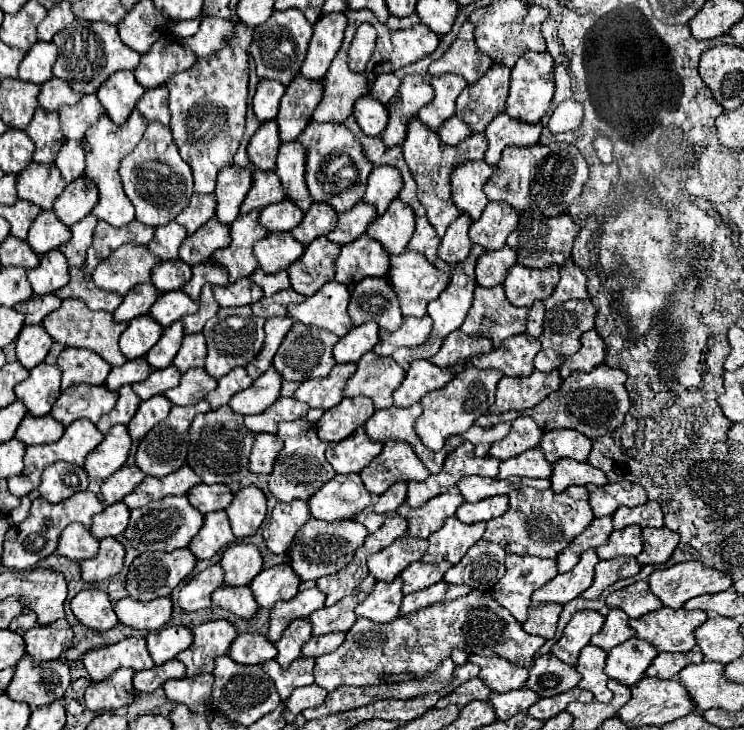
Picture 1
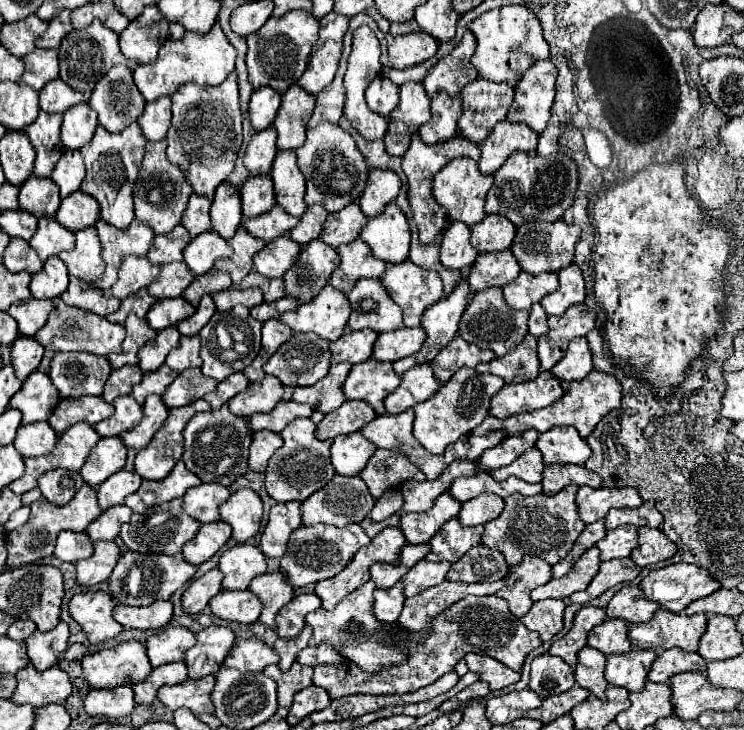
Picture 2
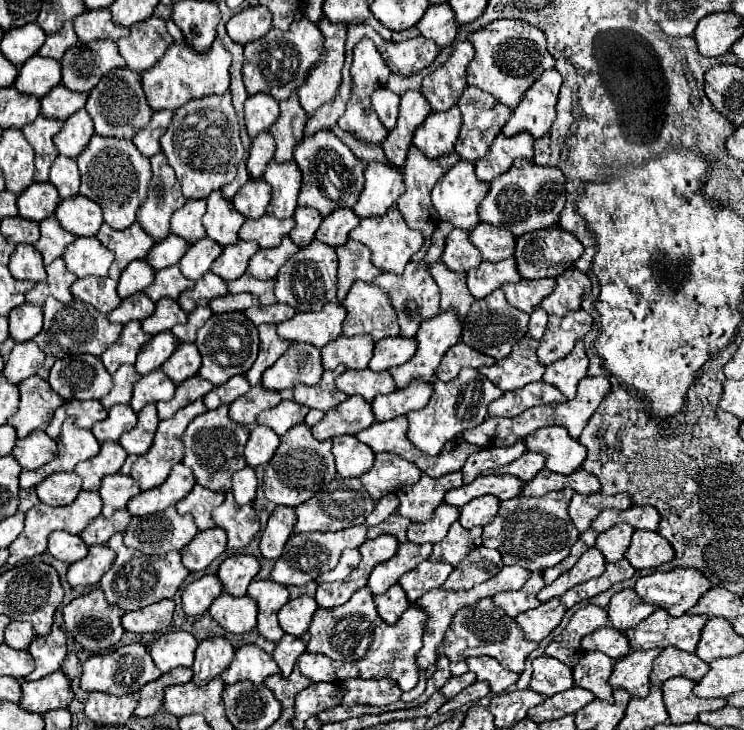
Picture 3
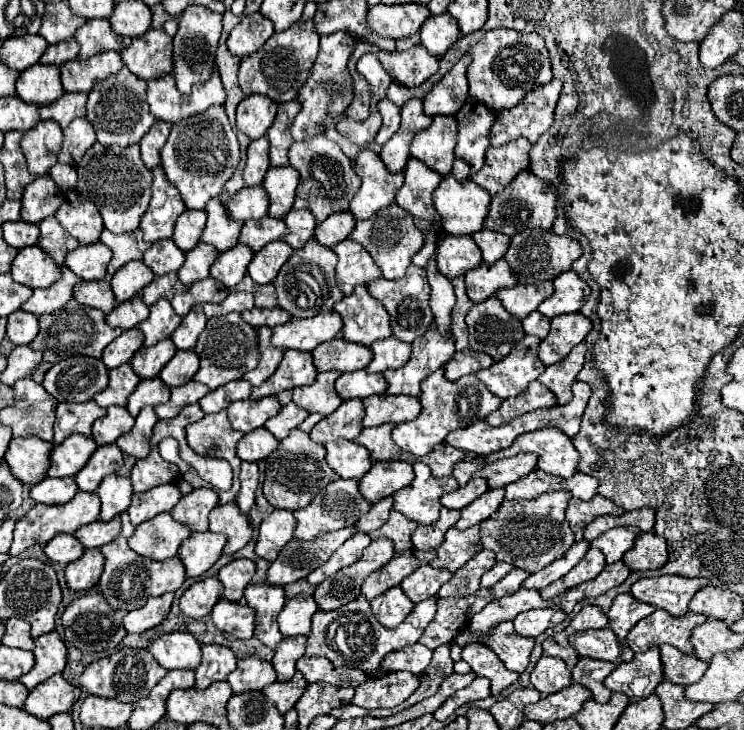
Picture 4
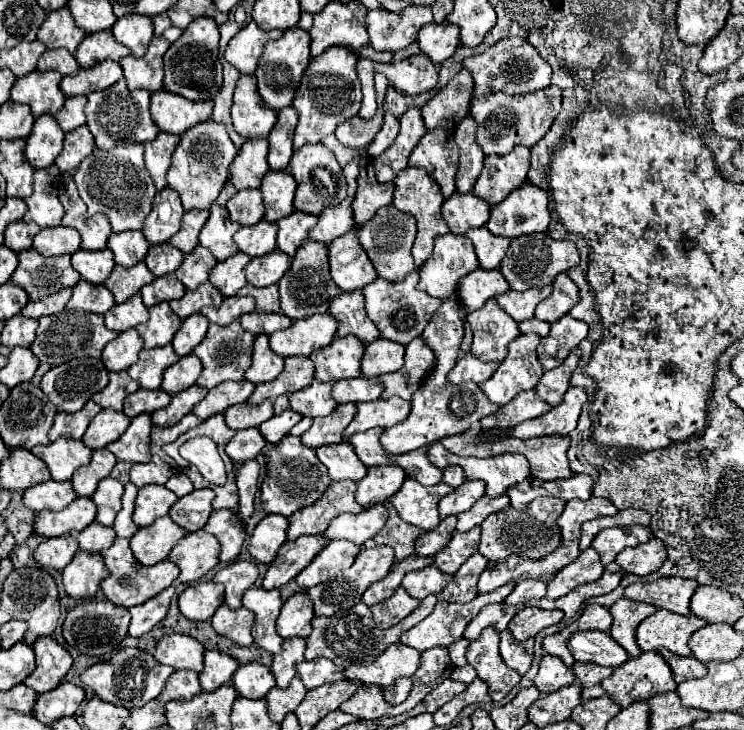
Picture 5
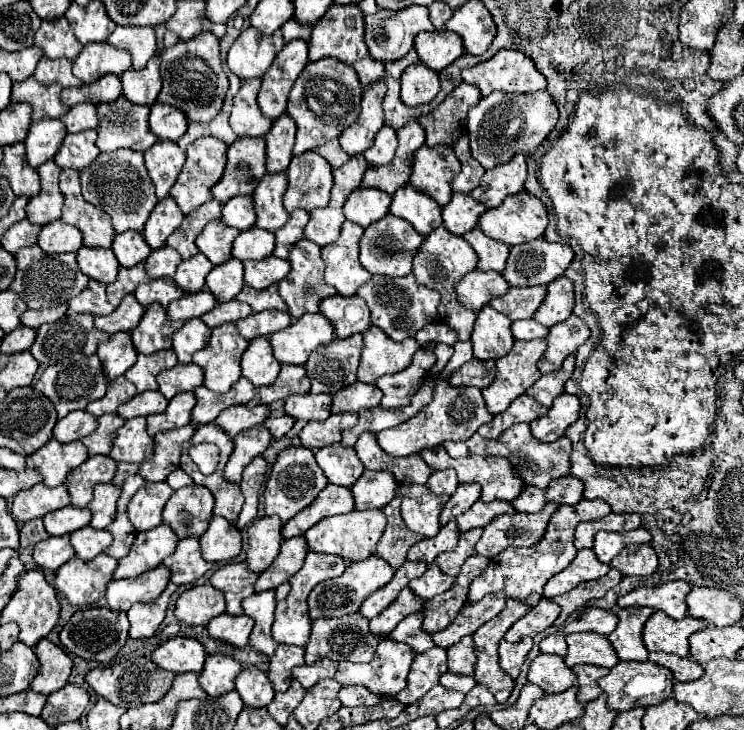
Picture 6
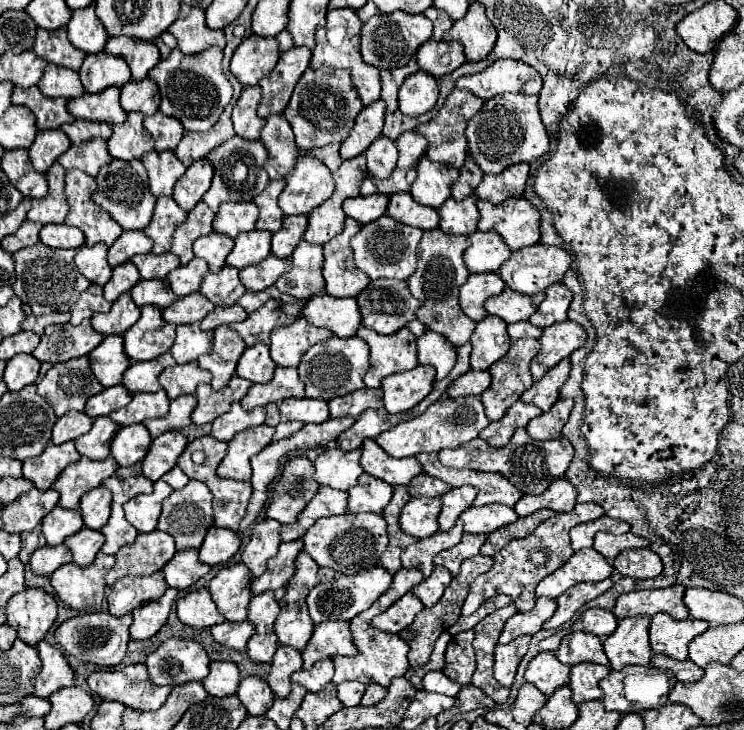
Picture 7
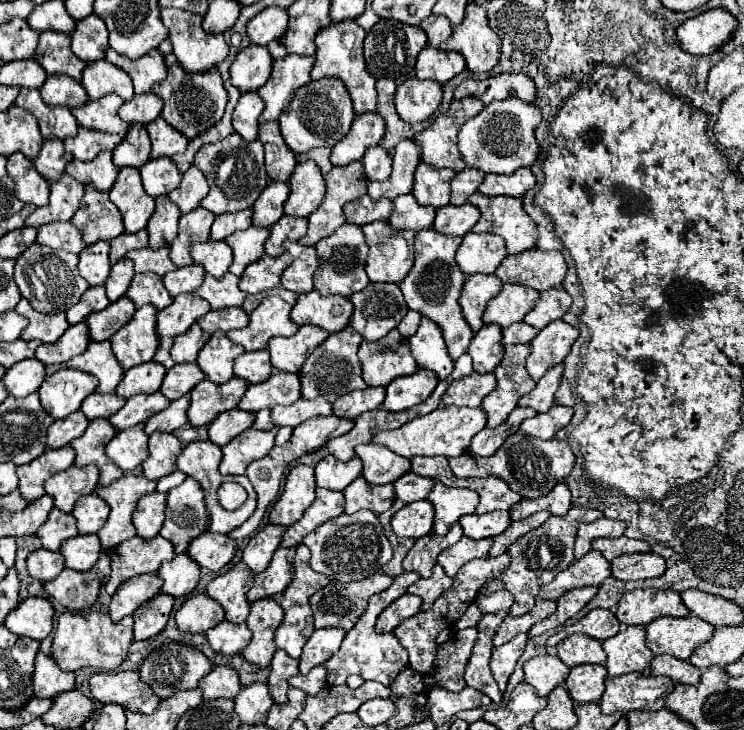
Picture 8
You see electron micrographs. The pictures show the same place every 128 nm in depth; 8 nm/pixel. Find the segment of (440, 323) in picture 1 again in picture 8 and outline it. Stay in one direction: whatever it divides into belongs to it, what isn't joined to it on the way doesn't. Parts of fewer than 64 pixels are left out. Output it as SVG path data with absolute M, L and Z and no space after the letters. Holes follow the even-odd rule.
M416 370L414 374L394 378L394 382L386 388L384 408L390 412L408 410L420 402L424 402L438 384L438 376L432 370Z

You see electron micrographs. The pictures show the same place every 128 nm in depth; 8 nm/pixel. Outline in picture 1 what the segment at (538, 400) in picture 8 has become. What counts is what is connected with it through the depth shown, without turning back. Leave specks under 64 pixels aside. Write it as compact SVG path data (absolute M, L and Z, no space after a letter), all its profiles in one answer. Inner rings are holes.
M588 330L582 336L582 348L570 358L566 358L558 370L562 378L568 378L574 370L588 372L590 368L594 368L596 364L602 364L604 360L606 360L606 342L600 338L596 330Z

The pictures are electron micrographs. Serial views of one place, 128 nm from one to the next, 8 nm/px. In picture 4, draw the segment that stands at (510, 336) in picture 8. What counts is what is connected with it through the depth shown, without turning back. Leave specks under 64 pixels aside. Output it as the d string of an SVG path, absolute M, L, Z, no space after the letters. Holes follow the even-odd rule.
M534 310L532 314L528 314L528 316L522 320L522 324L524 324L526 334L534 334L534 336L538 336L538 338L546 338L548 328L550 328L550 320L548 320L546 316L542 316L538 310Z

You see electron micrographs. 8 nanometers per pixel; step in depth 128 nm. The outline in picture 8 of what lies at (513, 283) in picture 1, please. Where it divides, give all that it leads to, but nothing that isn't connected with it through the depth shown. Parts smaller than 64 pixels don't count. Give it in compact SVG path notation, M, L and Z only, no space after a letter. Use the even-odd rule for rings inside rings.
M504 284L502 292L488 300L482 320L486 324L494 322L502 328L508 328L510 324L524 320L524 316L534 308L538 298L540 294L536 290L528 290L528 286Z

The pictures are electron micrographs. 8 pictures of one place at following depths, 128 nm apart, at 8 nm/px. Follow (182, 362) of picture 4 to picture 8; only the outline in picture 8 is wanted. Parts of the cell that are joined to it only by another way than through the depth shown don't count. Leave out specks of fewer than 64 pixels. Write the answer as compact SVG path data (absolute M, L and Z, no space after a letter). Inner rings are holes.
M174 364L162 382L160 392L168 398L168 400L176 400L184 394L188 394L196 384L200 384L204 380L204 372L198 368L198 364Z

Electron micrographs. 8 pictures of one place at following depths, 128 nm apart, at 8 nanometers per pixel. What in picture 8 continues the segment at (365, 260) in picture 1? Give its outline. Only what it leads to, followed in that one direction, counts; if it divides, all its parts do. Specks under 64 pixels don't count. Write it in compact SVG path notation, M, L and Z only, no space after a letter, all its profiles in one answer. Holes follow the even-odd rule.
M342 224L338 230L334 230L328 238L320 240L316 244L316 250L320 254L320 268L314 274L314 288L326 296L326 294L338 294L338 296L352 296L354 292L362 292L370 280L364 272L364 258L368 254L364 234L360 226L354 224Z

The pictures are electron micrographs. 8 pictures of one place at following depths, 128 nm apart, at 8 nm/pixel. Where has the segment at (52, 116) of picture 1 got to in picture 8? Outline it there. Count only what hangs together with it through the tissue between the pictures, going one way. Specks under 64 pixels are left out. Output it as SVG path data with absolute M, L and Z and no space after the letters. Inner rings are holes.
M48 138L42 144L42 148L34 160L34 166L46 180L56 180L56 178L60 178L60 174L64 172L66 164L72 158L74 156L64 150L64 144L60 138Z

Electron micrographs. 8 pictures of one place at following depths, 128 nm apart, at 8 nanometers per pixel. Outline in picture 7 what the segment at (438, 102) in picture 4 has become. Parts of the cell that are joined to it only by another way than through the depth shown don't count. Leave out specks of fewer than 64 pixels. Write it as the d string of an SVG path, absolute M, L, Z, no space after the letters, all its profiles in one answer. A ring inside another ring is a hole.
M454 88L454 90L448 94L448 98L446 98L446 102L442 104L442 108L438 110L438 114L436 114L430 122L420 124L420 126L416 128L416 132L420 132L422 136L426 136L428 142L430 142L430 144L428 144L428 150L426 150L426 156L428 156L432 162L444 162L444 164L450 164L450 166L456 166L456 168L462 166L462 162L464 162L464 158L466 158L466 152L468 152L464 128L466 128L468 120L482 108L482 104L484 104L484 100L478 98L478 96L474 96L472 92Z

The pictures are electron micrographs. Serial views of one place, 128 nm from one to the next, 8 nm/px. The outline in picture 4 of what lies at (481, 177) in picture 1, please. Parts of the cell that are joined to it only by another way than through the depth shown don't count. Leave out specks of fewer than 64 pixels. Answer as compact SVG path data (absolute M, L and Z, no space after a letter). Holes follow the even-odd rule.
M448 174L434 192L434 208L448 234L474 234L482 230L488 214L490 194L470 178L456 180Z

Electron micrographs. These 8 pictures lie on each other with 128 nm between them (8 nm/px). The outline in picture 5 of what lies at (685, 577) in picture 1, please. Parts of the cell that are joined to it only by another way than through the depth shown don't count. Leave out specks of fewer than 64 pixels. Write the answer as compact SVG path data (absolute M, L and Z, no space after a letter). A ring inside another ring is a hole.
M678 576L658 578L654 582L636 582L624 590L624 596L638 602L648 602L656 608L666 608L674 614L690 614L690 598L696 592L698 582Z

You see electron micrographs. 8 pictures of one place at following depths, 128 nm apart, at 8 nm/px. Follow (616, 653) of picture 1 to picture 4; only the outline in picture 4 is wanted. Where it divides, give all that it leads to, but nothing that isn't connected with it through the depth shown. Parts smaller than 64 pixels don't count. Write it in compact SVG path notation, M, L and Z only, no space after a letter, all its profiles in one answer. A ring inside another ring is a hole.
M658 646L648 648L646 652L634 654L630 662L622 662L606 678L606 688L612 692L622 692L630 702L638 702L654 694L654 688L664 678Z

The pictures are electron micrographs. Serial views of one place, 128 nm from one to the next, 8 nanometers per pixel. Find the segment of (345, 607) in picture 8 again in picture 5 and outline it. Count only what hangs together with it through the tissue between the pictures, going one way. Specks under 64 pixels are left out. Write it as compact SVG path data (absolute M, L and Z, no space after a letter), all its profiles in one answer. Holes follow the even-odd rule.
M390 546L362 548L360 554L356 556L356 562L348 570L342 572L342 582L338 582L336 576L334 576L334 578L330 578L330 580L326 580L326 582L322 582L322 584L318 584L318 586L314 586L314 588L308 590L308 594L310 594L312 602L314 602L316 616L332 616L332 614L336 614L336 604L338 606L352 606L352 604L360 602L360 598L366 592L366 588L372 582L382 580L390 572L390 568L392 568L394 562L396 562L394 560L394 550Z

